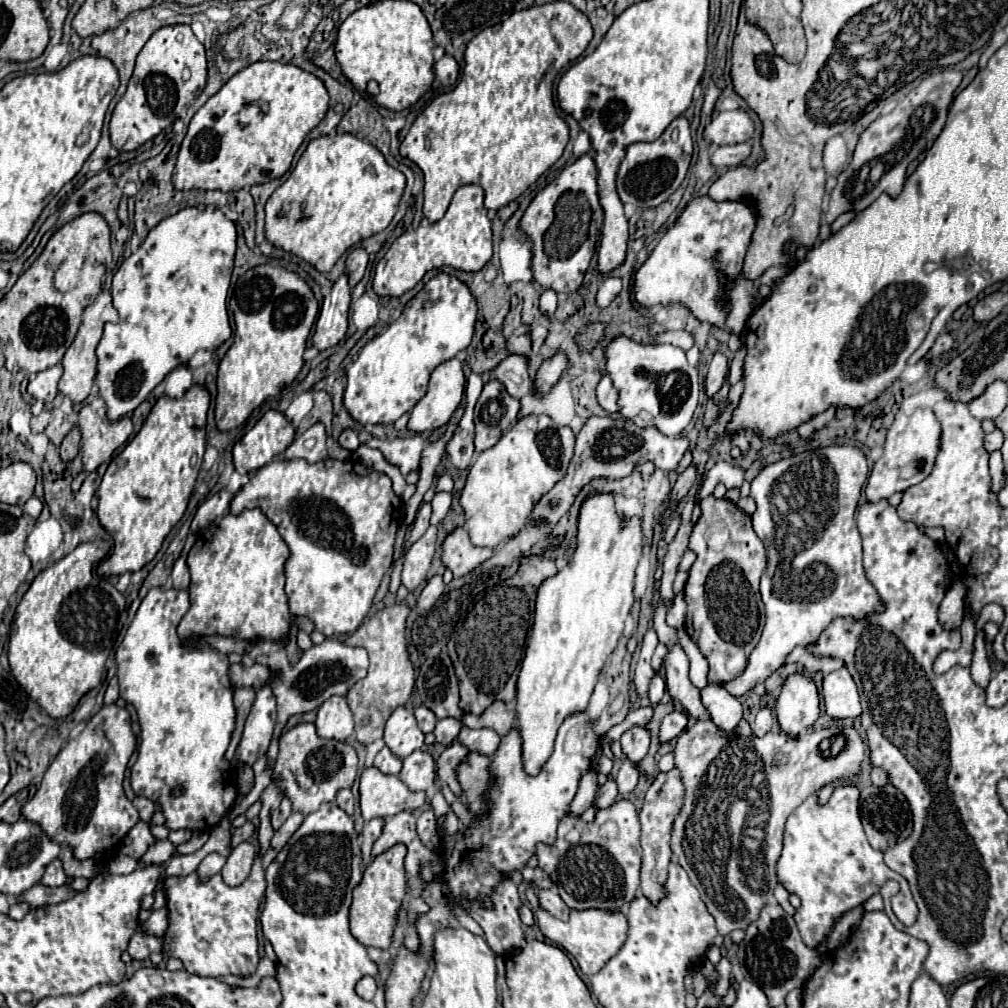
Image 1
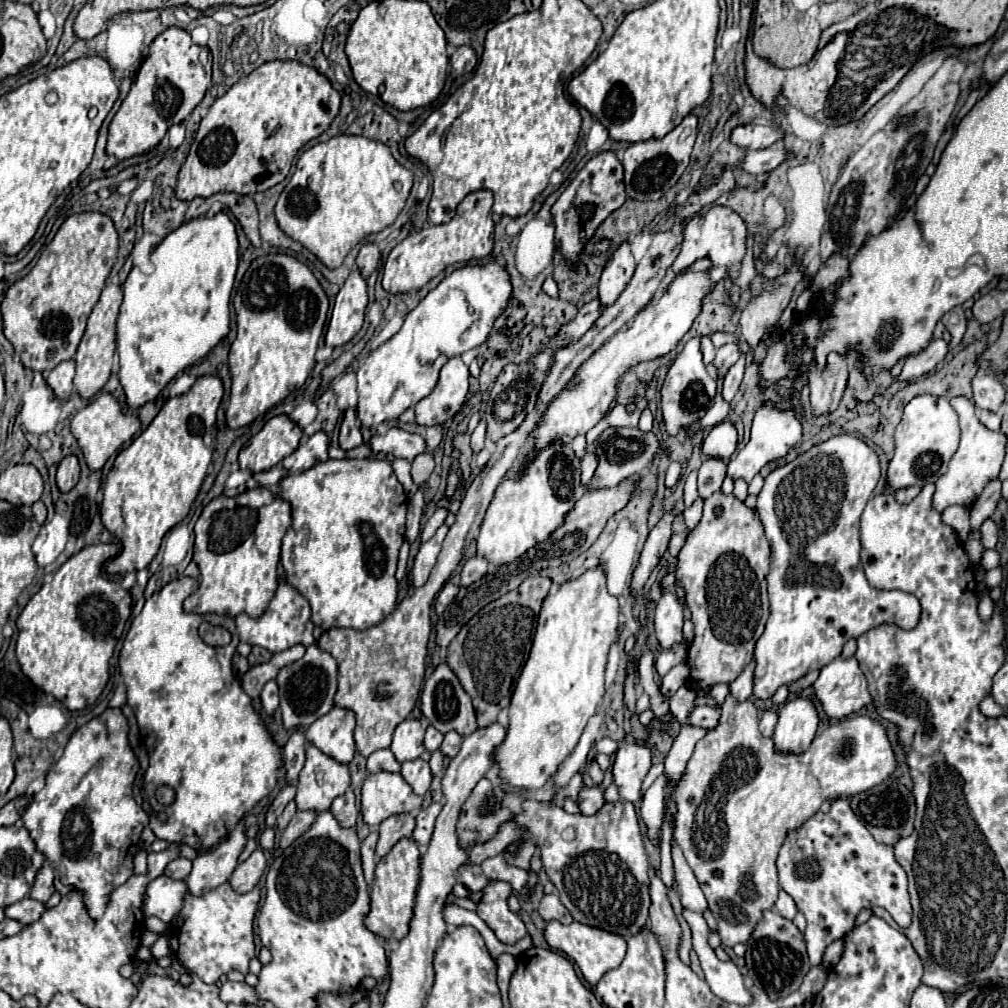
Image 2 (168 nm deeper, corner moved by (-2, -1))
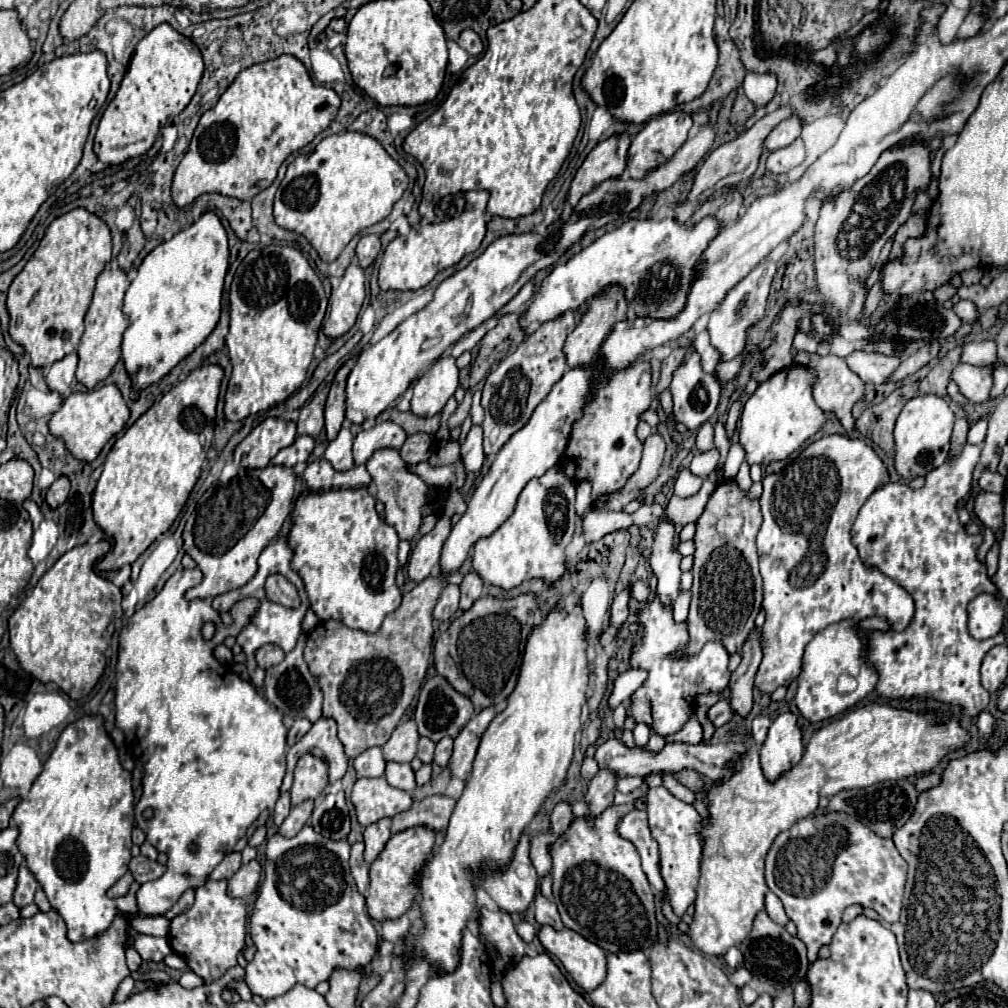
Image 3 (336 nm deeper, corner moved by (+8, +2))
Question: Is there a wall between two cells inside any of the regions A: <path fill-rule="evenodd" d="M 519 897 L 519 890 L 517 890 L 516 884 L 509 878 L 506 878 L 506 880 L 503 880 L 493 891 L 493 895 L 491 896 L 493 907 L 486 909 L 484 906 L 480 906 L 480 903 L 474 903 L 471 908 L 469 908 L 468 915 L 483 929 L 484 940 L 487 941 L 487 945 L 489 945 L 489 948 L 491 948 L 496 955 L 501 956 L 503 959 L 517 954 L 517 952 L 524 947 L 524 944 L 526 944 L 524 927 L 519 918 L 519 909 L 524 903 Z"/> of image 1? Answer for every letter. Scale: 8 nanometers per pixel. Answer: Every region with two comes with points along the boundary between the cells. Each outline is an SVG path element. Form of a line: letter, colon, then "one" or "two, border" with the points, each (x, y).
A: one

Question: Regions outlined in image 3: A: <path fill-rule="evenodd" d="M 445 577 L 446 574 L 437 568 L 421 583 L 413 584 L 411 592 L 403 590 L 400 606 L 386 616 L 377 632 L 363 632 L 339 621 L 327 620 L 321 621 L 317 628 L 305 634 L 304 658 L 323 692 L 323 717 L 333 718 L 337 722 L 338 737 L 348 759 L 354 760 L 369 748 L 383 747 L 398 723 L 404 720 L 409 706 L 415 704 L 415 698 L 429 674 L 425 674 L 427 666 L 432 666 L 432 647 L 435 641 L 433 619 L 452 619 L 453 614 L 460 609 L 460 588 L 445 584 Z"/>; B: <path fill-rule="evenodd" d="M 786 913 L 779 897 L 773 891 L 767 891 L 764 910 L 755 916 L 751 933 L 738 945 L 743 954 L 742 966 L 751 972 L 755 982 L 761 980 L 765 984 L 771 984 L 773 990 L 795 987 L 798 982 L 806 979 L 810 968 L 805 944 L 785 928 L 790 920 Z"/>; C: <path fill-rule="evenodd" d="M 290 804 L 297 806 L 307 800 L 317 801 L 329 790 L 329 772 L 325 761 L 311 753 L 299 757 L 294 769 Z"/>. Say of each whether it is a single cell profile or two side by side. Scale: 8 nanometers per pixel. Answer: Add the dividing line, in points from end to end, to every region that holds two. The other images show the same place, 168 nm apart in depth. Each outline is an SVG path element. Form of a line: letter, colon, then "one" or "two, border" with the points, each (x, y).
A: two, border (445, 584), (433, 604), (431, 614), (434, 617)
B: two, border (764, 910), (775, 921), (784, 926)
C: one

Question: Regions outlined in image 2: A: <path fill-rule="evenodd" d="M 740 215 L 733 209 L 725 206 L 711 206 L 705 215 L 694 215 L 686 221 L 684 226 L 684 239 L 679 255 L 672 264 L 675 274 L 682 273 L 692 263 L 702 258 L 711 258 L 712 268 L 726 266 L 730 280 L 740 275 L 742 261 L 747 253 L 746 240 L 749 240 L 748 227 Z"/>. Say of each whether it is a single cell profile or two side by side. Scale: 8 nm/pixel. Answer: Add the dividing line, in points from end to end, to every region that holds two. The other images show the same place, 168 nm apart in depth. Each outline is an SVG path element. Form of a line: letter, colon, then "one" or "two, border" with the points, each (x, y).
A: one

